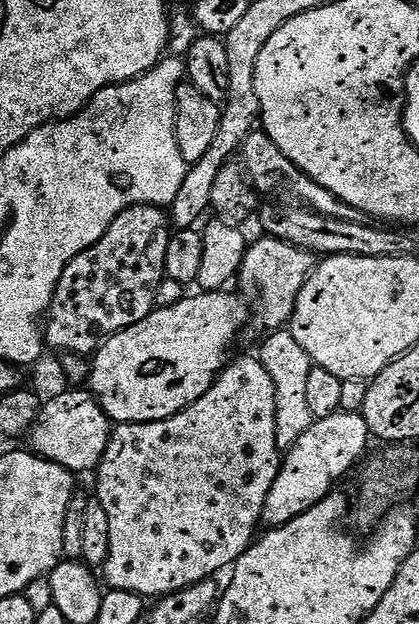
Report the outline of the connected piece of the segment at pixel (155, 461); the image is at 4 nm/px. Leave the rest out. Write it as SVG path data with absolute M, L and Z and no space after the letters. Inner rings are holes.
M238 359L231 362L229 365L223 367L221 373L218 374L218 379L212 385L212 389L208 389L208 393L204 393L204 397L200 397L200 401L196 401L192 406L185 407L180 413L176 413L172 417L168 417L164 421L152 421L151 423L120 423L117 424L110 432L110 440L108 441L108 449L104 453L104 457L100 461L100 465L96 469L96 476L98 475L98 495L96 501L100 505L104 505L104 513L108 513L108 541L110 542L110 552L104 564L104 572L106 571L106 579L104 575L104 583L109 590L112 591L127 591L128 593L136 593L143 597L161 597L163 595L171 595L185 587L196 585L205 579L215 578L219 573L225 569L233 568L238 559L244 552L250 548L251 543L254 542L256 536L259 534L258 527L262 523L262 514L264 513L264 501L268 501L268 489L272 489L272 481L276 481L278 471L282 467L283 452L276 441L276 385L272 385L272 377L268 377L268 369L265 362L258 359Z

